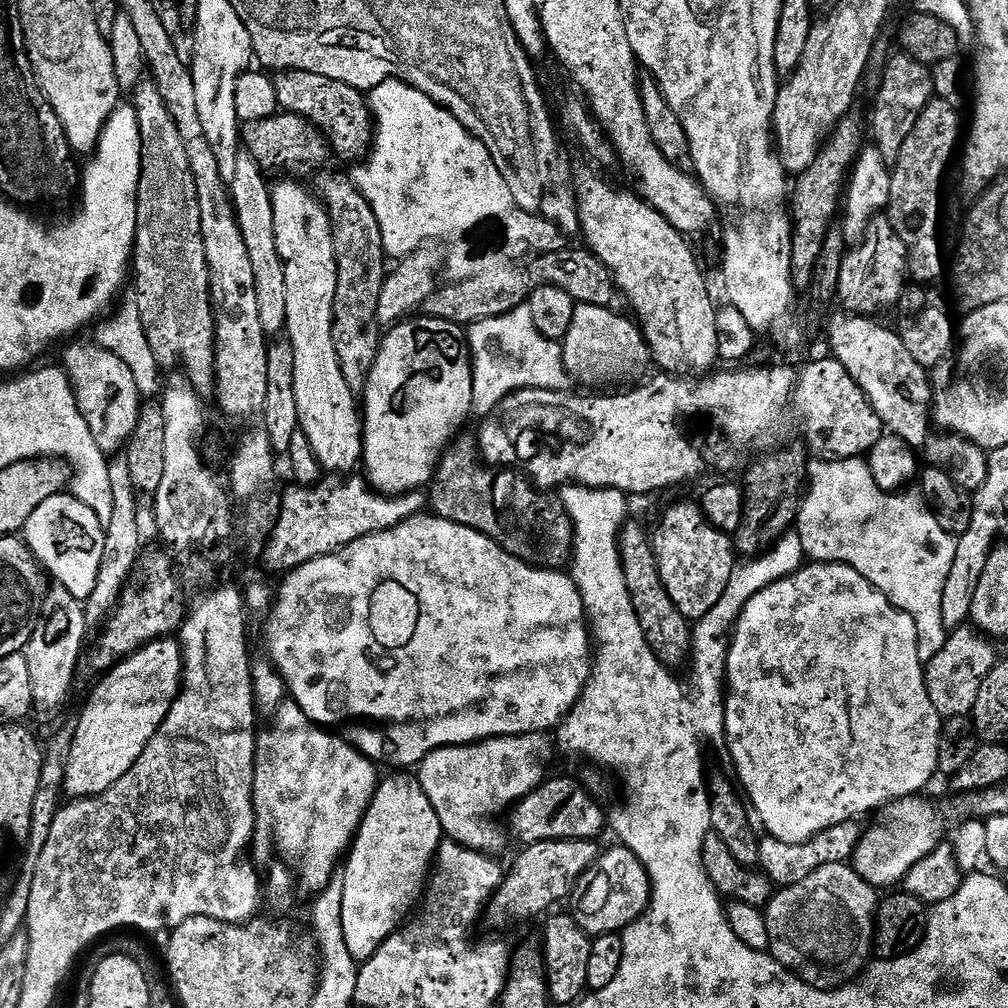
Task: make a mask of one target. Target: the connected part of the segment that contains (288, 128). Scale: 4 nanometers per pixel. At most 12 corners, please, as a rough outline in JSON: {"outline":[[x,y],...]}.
{"outline":[[284,112],[247,121],[265,173],[307,181],[330,157],[325,135]]}

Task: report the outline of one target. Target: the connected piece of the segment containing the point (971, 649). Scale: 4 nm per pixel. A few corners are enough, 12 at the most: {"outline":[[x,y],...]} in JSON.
{"outline":[[970,626],[949,633],[924,681],[941,719],[969,717],[995,645]]}

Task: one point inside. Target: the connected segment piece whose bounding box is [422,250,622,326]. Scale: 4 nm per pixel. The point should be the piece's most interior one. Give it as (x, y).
(582, 275)

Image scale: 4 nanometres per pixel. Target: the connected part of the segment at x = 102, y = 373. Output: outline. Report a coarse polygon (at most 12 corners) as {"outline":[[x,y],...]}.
{"outline":[[73,341],[62,366],[98,448],[121,451],[142,396],[117,353]]}

